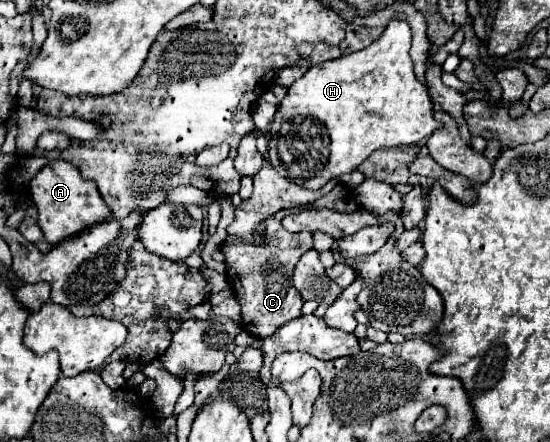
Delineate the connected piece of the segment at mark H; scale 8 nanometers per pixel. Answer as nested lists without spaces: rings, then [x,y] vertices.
[[[393,20],[385,28],[383,36],[379,36],[367,48],[347,56],[339,56],[337,60],[327,60],[319,66],[311,66],[305,76],[289,88],[269,126],[267,160],[277,168],[277,172],[299,186],[317,190],[331,178],[353,172],[373,150],[417,144],[429,138],[433,130],[439,128],[439,124],[433,118],[433,102],[429,98],[429,92],[413,72],[409,48],[409,24],[403,20]]]

